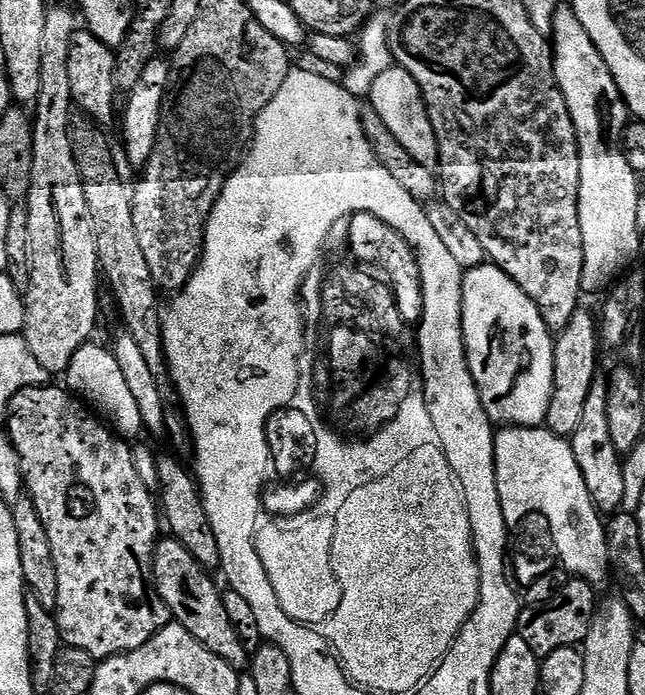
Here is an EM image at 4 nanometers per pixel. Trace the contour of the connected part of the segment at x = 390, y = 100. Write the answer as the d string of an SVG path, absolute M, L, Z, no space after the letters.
M394 64L386 72L382 72L369 92L368 102L382 118L388 132L414 157L418 164L431 167L439 161L436 133L429 121L427 107L422 105L421 88L418 86L417 80L405 68Z

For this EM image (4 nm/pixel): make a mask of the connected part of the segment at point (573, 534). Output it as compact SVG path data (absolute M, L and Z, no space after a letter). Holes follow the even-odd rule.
M505 425L494 435L494 456L502 508L516 508L516 520L528 509L541 511L548 520L553 549L563 568L592 587L602 588L612 576L606 526L589 496L571 443L565 437L548 438L547 433L538 428ZM546 469L550 470L550 480Z

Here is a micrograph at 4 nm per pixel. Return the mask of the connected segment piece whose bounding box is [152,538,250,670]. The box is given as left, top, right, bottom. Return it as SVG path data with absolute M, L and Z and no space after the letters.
M176 538L161 539L156 545L152 574L160 597L171 610L175 623L190 630L190 634L194 634L194 638L198 638L202 646L206 646L215 656L222 657L233 668L240 670L243 669L243 664L245 667L249 663L249 649L236 633L226 614L221 589L216 589L216 584L207 576L208 572L204 565L192 556L187 546L181 544Z

